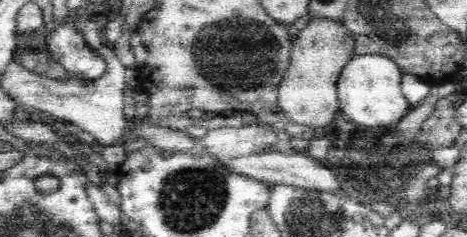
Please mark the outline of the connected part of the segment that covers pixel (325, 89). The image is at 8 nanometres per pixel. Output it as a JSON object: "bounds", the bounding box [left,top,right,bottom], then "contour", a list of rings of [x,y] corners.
{"bounds":[278,16,355,127],"contour":[[[311,16],[310,22],[292,38],[290,66],[278,87],[278,105],[294,123],[321,127],[333,119],[338,110],[337,80],[355,55],[354,33],[339,20]]]}

